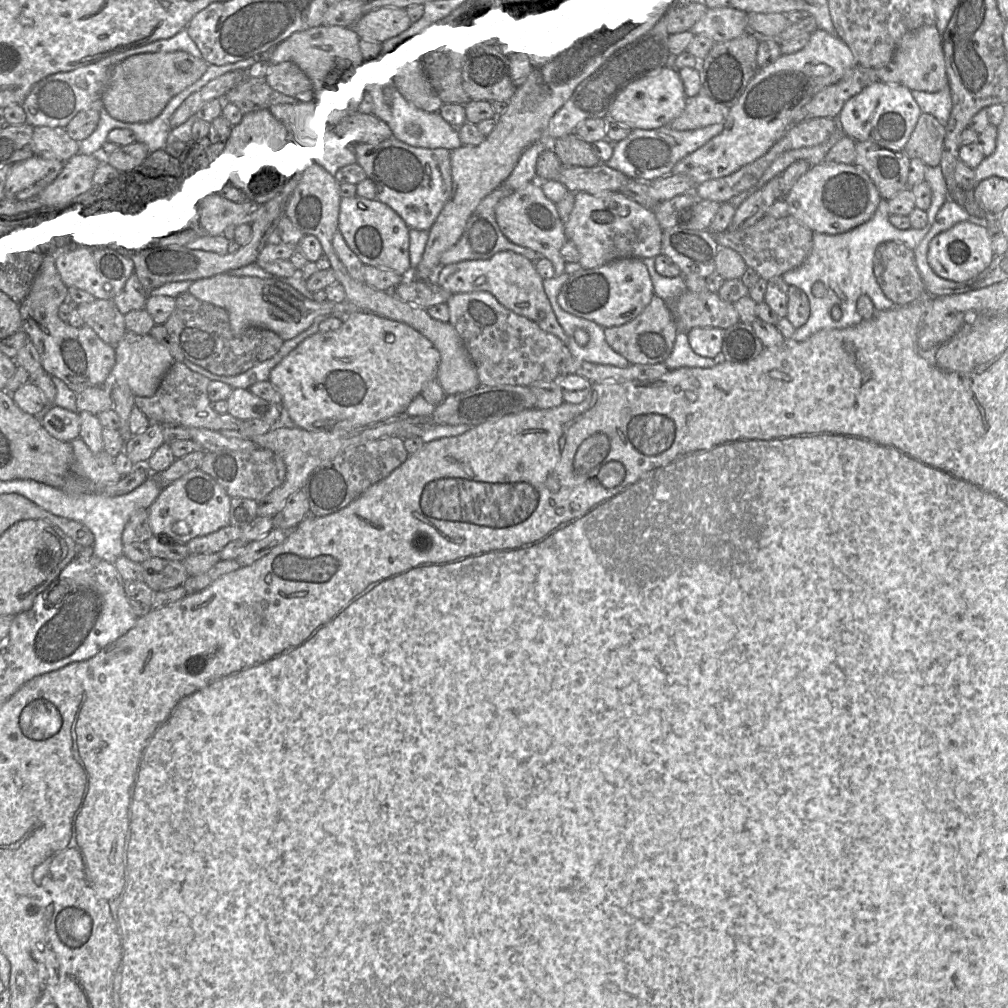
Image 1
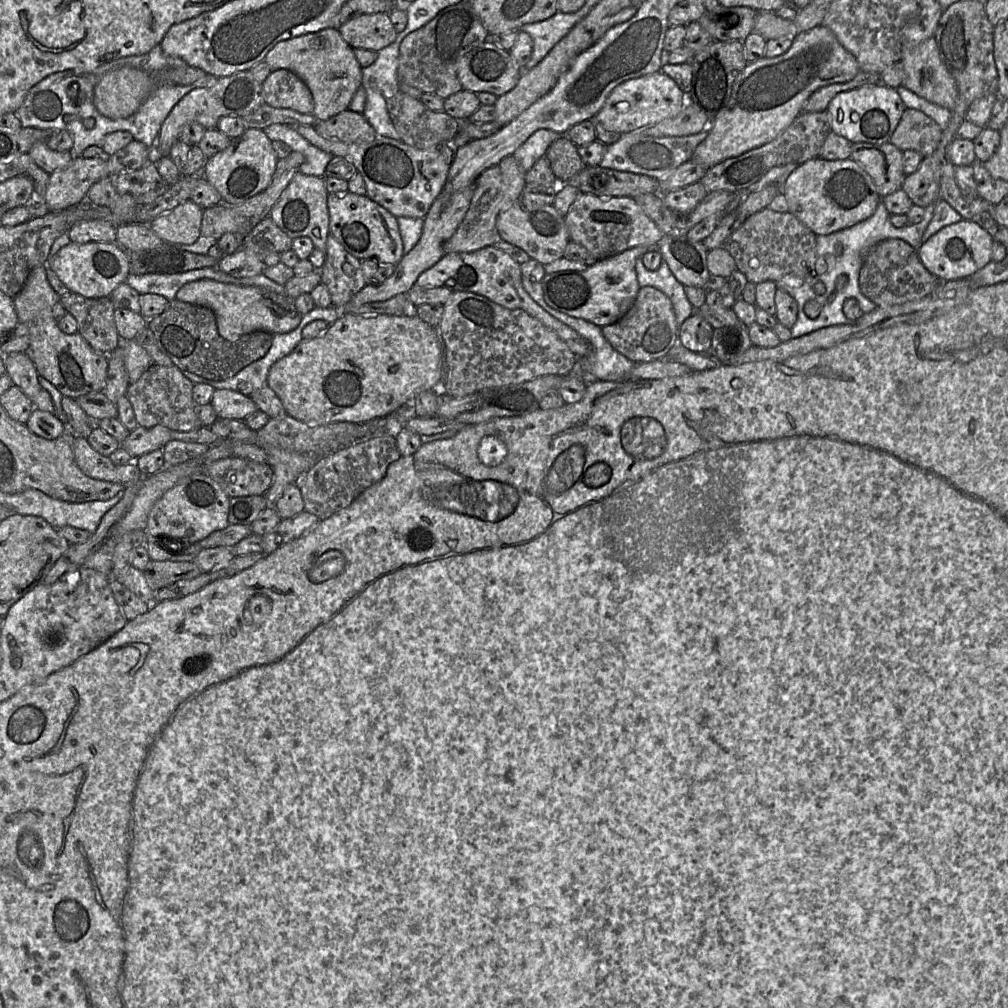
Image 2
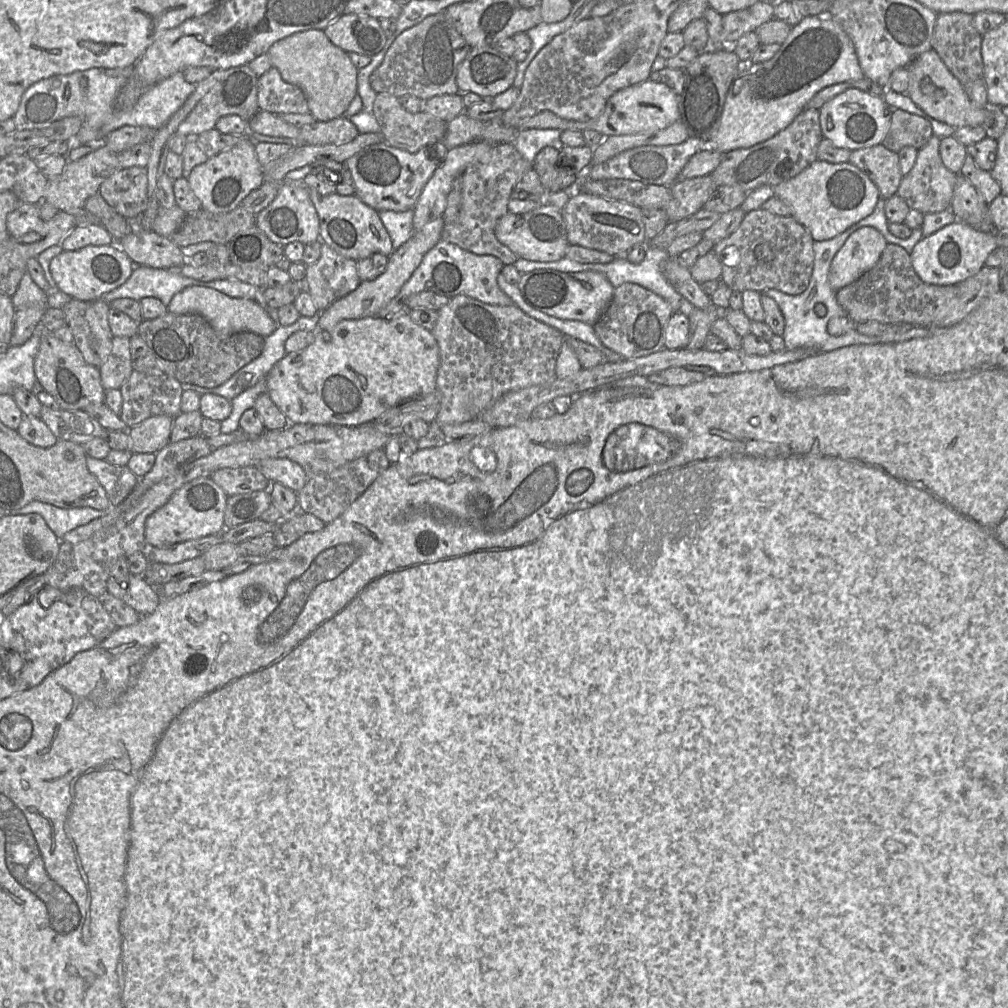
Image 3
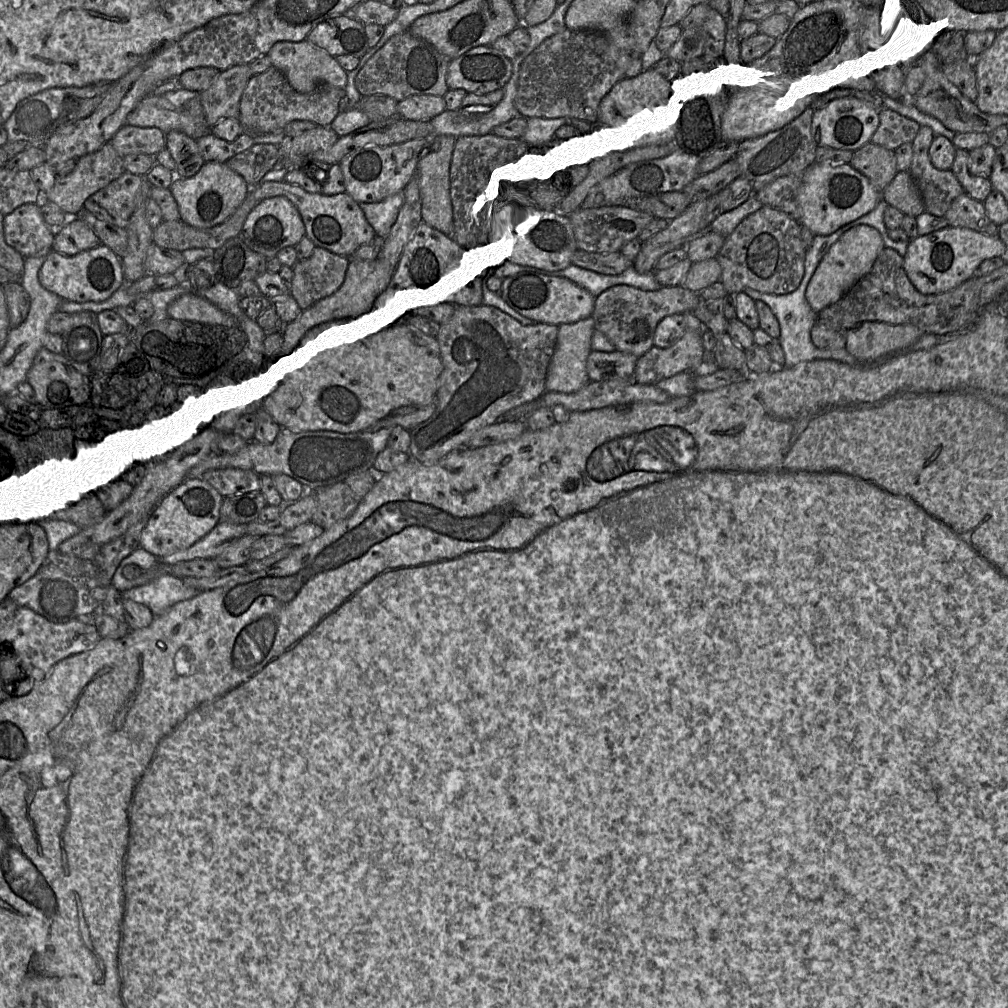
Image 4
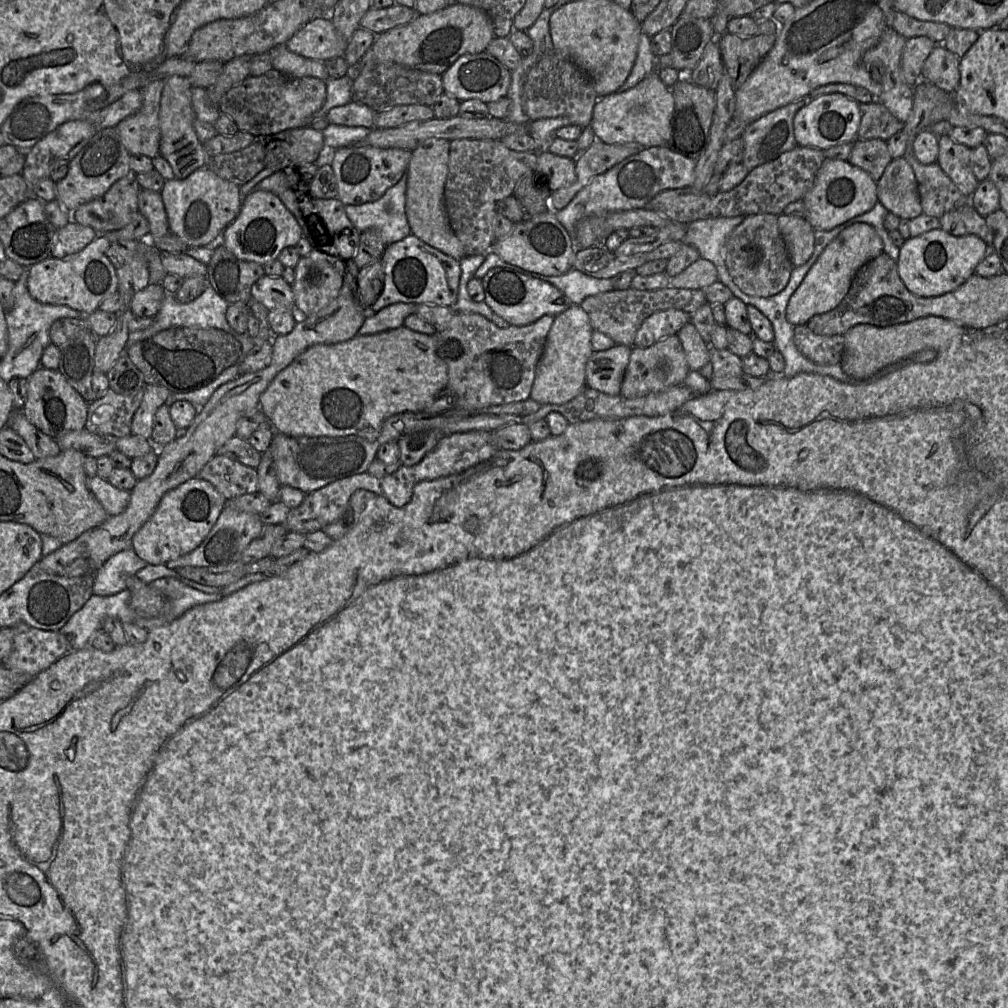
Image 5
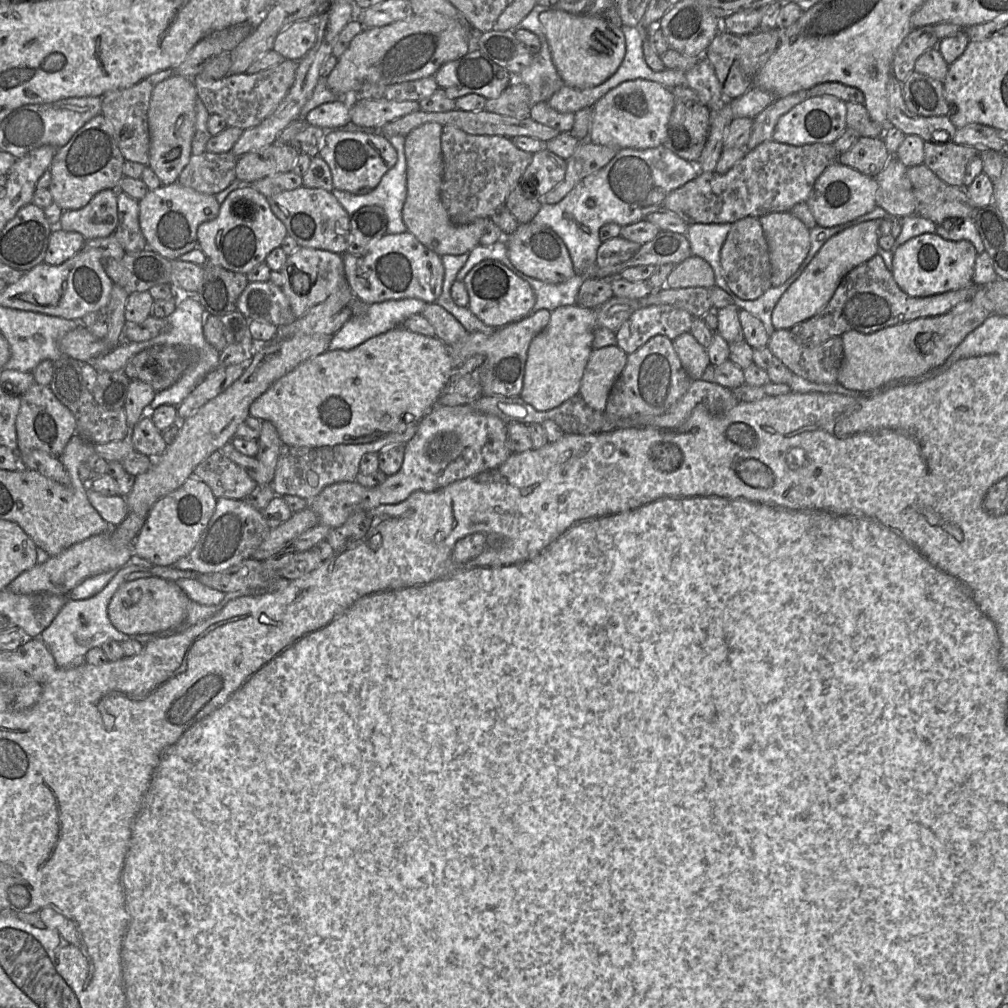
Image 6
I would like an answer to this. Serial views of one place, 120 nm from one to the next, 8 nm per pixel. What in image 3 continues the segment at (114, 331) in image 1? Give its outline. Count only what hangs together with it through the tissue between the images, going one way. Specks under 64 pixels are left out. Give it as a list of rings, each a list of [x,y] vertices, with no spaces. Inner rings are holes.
[[[72,298],[62,310],[69,326],[73,343],[84,360],[97,368],[107,358],[113,334],[108,323],[110,304],[99,300],[78,300]]]

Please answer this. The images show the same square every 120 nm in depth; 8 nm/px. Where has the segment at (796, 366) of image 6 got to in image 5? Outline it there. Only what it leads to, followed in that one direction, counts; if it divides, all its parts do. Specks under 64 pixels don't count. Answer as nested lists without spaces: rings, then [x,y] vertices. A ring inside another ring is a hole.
[[[806,324],[795,326],[794,342],[798,350],[819,365],[836,365],[844,351],[844,335],[817,335]]]

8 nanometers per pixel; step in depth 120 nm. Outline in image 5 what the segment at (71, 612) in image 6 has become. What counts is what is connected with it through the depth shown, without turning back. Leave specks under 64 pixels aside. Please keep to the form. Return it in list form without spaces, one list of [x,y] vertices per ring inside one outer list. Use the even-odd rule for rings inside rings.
[[[128,589],[109,596],[92,595],[60,629],[68,637],[72,650],[87,647],[93,635],[102,629],[102,623],[107,617],[116,618],[122,624],[135,624],[140,616],[130,607],[130,596]]]

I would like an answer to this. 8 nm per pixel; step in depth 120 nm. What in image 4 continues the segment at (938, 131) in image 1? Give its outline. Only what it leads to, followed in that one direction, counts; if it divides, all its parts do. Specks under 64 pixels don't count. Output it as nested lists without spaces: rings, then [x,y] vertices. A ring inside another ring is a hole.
[[[882,106],[878,109],[879,125],[871,141],[894,151],[904,143],[912,143],[920,125],[898,112]]]

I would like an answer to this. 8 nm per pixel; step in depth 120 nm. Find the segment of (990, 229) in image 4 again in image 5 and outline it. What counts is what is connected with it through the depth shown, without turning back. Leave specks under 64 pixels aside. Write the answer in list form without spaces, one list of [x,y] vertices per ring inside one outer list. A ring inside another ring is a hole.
[[[969,198],[969,203],[967,203],[955,210],[945,213],[939,220],[940,220],[939,228],[942,229],[943,231],[949,233],[950,235],[953,235],[953,236],[976,235],[977,237],[982,239],[987,244],[988,251],[989,251],[989,249],[992,249],[992,242],[993,242],[992,234],[986,225],[985,219],[970,204],[970,198]]]

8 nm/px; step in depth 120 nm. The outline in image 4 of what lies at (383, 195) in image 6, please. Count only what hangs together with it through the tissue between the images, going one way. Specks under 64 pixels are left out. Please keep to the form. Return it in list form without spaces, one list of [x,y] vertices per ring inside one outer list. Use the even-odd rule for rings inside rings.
[[[402,192],[378,203],[359,204],[382,247],[387,238],[390,237],[404,202],[405,196]]]

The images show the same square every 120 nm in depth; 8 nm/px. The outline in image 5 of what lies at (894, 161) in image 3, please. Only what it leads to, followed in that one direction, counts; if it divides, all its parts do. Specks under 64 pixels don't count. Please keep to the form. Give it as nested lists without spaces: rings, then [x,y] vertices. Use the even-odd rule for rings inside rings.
[[[881,139],[860,140],[852,144],[848,162],[866,173],[876,182],[892,160],[887,142]]]

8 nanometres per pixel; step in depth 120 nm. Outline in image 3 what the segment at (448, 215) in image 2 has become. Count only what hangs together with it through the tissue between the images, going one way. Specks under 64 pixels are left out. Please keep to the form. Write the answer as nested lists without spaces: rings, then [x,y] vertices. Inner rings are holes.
[[[438,217],[414,232],[413,236],[406,243],[394,250],[388,257],[387,267],[380,276],[374,280],[361,281],[354,291],[336,300],[324,311],[319,312],[316,331],[330,329],[345,319],[377,316],[380,310],[398,295],[403,285],[420,265],[424,255],[442,239],[444,226],[443,218]]]

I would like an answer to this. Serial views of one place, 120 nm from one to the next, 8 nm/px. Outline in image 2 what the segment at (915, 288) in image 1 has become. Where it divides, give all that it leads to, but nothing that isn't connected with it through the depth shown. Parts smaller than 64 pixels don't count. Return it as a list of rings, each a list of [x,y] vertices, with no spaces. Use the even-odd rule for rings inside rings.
[[[886,239],[874,246],[865,257],[858,279],[861,293],[877,307],[888,307],[921,299],[935,290],[942,282],[947,281],[941,281],[933,276],[920,262],[917,251],[900,239]]]

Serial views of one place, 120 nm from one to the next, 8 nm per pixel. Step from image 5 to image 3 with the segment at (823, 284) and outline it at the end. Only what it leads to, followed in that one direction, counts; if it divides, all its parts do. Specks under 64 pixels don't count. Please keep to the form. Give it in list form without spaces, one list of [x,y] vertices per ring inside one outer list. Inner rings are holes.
[[[865,226],[854,231],[833,257],[828,282],[834,291],[856,281],[879,260],[887,242],[875,228]]]

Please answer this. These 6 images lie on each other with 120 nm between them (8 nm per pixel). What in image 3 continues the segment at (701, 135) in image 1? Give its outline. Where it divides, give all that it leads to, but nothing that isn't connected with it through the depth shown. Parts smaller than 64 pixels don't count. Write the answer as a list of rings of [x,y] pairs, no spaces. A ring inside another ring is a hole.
[[[693,137],[675,145],[636,147],[621,152],[604,163],[590,166],[588,176],[593,180],[627,179],[644,184],[671,187],[681,178],[681,171],[690,158],[706,147],[708,147],[708,141]]]

